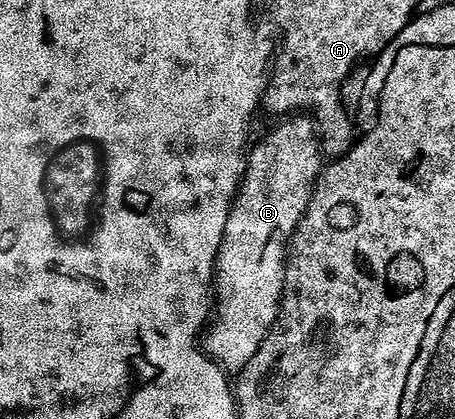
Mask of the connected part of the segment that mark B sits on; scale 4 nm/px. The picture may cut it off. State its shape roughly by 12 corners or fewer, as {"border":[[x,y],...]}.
{"border":[[313,116],[249,150],[204,348],[230,375],[278,322],[324,168]]}

